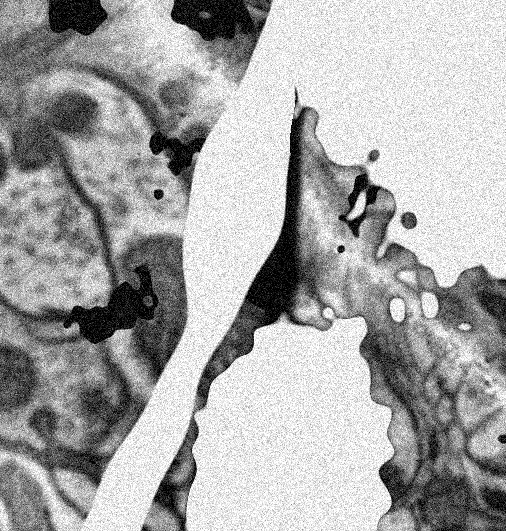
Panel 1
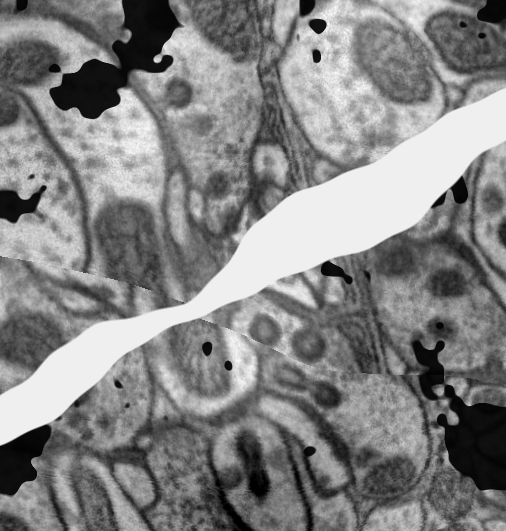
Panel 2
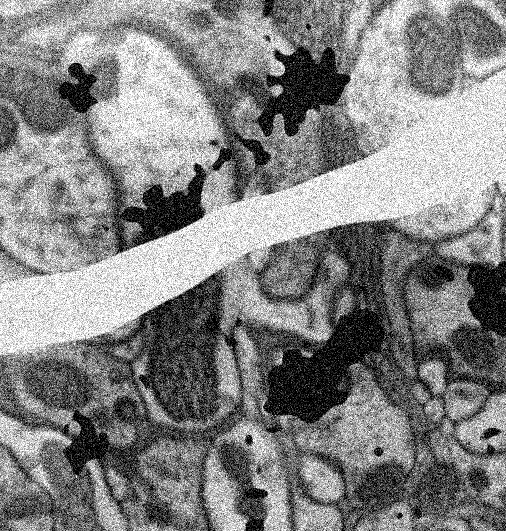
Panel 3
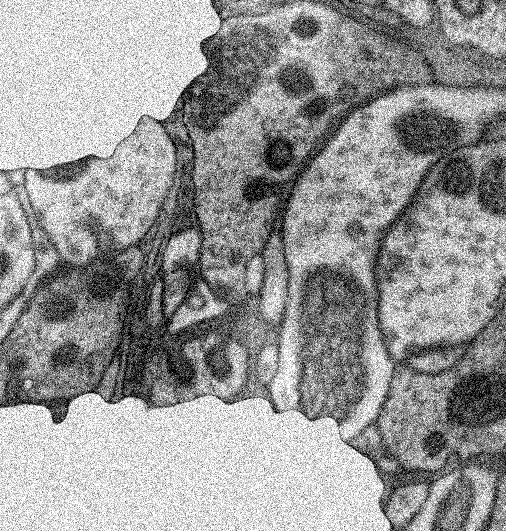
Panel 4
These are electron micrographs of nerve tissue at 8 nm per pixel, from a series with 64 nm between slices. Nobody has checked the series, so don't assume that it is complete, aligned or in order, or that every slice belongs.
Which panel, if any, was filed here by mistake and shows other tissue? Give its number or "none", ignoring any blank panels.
none

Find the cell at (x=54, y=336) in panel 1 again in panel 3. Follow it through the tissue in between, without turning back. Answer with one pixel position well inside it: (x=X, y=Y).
(x=130, y=350)

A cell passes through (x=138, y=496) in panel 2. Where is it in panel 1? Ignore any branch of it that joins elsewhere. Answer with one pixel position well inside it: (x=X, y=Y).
(x=157, y=519)

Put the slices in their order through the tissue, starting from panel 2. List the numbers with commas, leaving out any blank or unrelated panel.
2, 4, 1, 3

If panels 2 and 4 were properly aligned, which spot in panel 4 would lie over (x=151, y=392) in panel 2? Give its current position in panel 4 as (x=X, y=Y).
(x=382, y=420)

